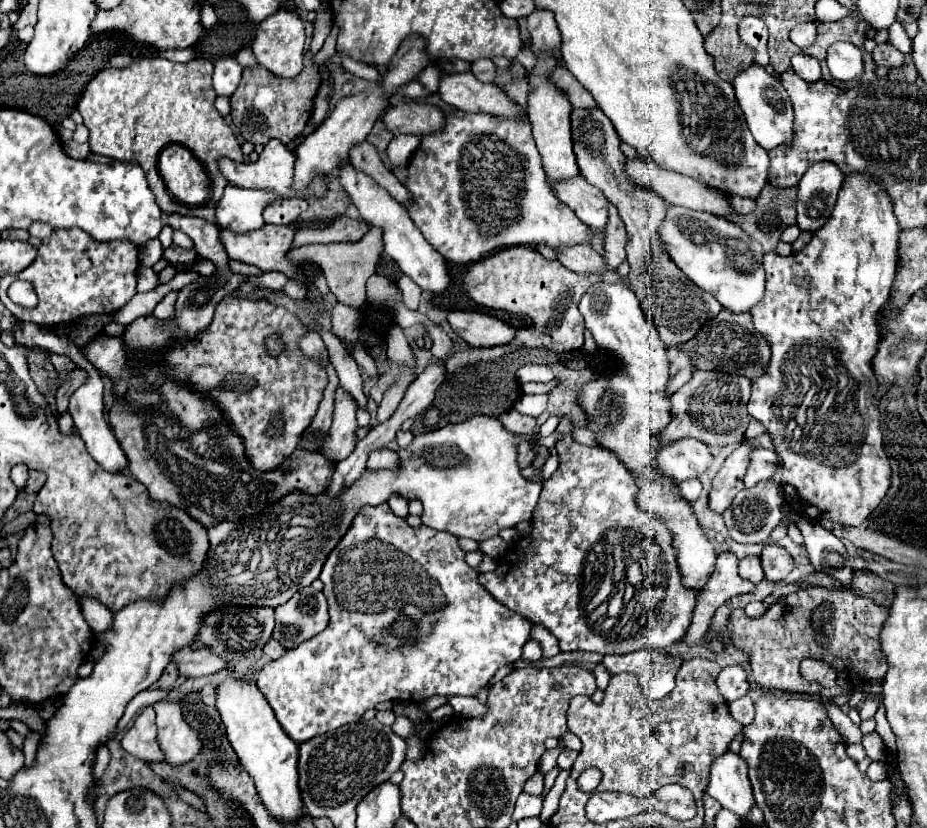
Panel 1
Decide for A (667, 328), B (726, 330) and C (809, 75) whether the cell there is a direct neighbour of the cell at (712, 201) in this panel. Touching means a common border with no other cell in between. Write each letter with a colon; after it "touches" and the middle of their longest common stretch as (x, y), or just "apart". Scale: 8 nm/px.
A: touches (641, 185)
B: apart
C: apart

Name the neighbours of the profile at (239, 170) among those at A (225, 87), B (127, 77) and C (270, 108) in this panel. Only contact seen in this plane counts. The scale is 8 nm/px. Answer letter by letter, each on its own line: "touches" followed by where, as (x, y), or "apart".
A: apart
B: touches (218, 167)
C: touches (277, 139)

